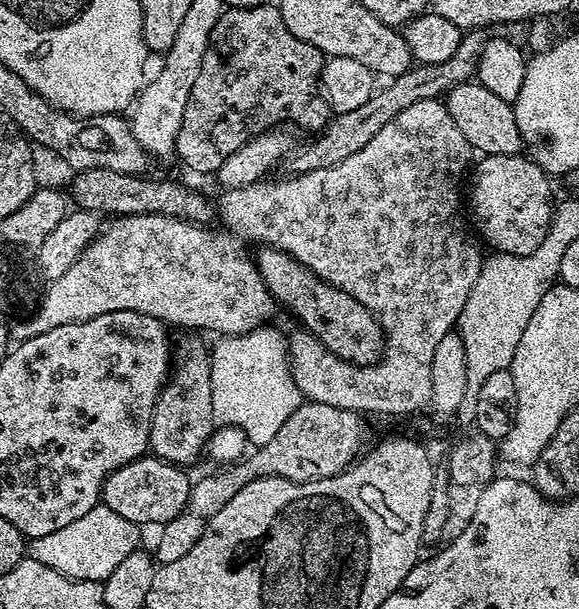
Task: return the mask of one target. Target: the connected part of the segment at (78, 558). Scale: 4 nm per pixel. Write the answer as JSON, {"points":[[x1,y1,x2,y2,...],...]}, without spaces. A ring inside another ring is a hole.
{"points":[[99,504,92,508,92,512,80,516,80,520,72,520,72,524,65,528,48,532,48,536,43,538,29,539,28,554,40,564,60,572,60,576,103,583,125,558,139,549,141,533,143,531,137,522,124,520,124,516,112,512,112,508]]}

